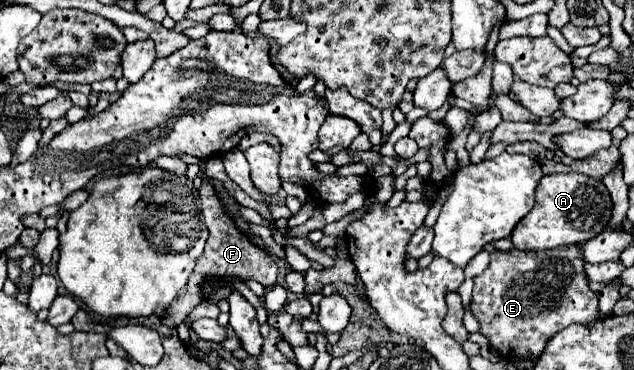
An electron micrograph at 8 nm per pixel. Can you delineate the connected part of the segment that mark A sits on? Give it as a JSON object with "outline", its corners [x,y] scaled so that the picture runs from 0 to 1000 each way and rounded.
{"outline":[[[866,470],[844,514],[844,557],[812,611],[806,649],[815,676],[866,676],[897,659],[920,659],[948,632],[964,595],[964,535],[954,497],[923,470]]]}

